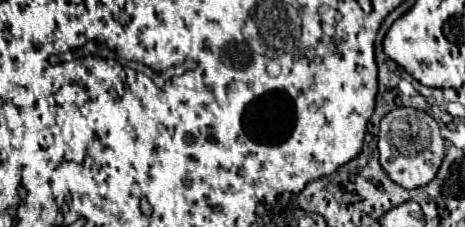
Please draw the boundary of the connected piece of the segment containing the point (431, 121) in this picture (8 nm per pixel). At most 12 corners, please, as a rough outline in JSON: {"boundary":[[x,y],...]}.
{"boundary":[[395,108],[379,162],[403,188],[435,178],[445,140],[433,116]]}

